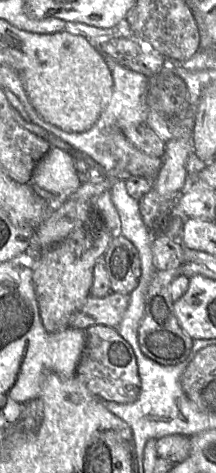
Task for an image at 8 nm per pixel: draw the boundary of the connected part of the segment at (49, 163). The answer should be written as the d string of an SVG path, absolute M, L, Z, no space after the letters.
M52 146L35 165L31 177L40 188L58 196L68 196L81 185L72 156Z

